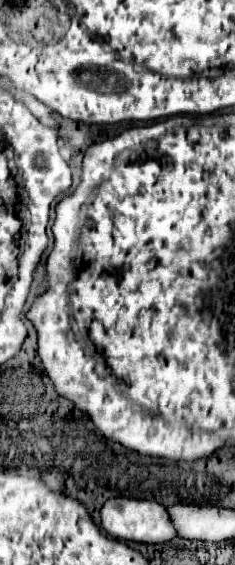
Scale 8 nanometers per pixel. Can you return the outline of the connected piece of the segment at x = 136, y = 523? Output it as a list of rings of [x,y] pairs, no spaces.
[[[110,498],[102,510],[102,528],[120,540],[130,540],[130,542],[146,542],[146,544],[164,544],[174,540],[176,528],[172,526],[172,518],[168,518],[166,506],[154,502],[154,500],[136,500],[136,498]]]

